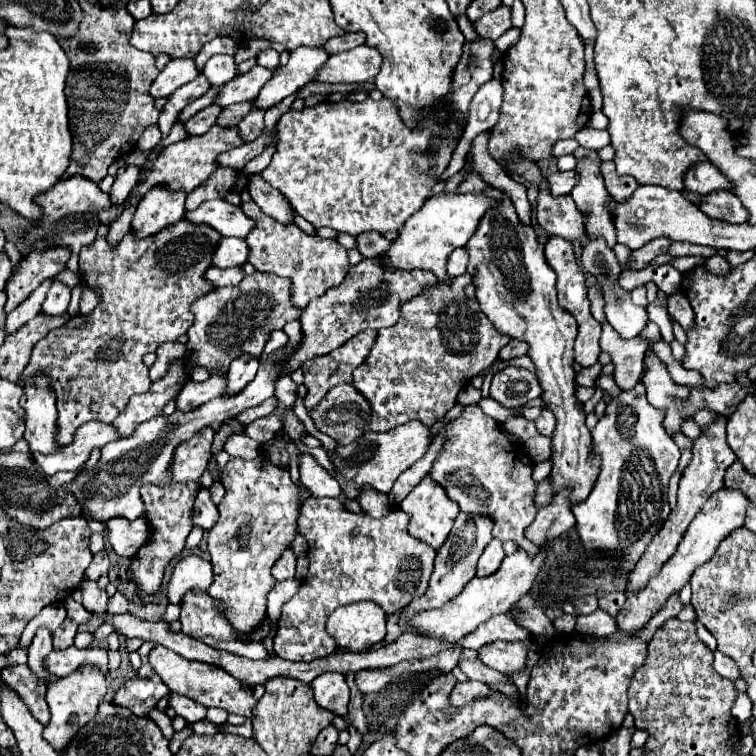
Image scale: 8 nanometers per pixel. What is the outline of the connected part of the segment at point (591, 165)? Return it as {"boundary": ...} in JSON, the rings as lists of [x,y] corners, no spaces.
{"boundary":[[[587,157],[577,159],[575,171],[579,175],[577,185],[571,191],[573,201],[577,203],[579,211],[585,211],[585,225],[587,233],[593,237],[603,237],[609,247],[613,247],[615,241],[615,227],[613,227],[613,215],[605,205],[613,201],[609,193],[605,191],[605,183],[601,179],[599,165]]]}

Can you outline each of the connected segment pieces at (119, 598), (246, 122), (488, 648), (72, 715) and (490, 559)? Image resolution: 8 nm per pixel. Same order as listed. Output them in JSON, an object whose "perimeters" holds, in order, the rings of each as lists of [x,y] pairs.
{"perimeters":[[[[115,593],[111,599],[109,599],[109,603],[107,603],[107,609],[105,609],[105,613],[107,615],[115,615],[115,613],[125,613],[127,611],[127,599],[121,595],[121,593]]],[[[251,111],[241,119],[237,129],[239,129],[239,135],[241,135],[243,143],[249,143],[249,141],[253,141],[253,139],[257,139],[261,135],[261,131],[265,127],[263,117],[265,117],[263,111]]],[[[487,643],[481,647],[479,661],[499,673],[515,673],[525,669],[525,659],[531,643]]],[[[81,667],[81,669],[73,671],[73,675],[61,677],[61,679],[57,679],[57,683],[49,683],[47,703],[49,703],[49,711],[51,711],[51,723],[43,731],[45,741],[57,753],[61,753],[69,745],[73,735],[97,715],[97,705],[101,703],[105,693],[107,693],[107,677],[97,667]]],[[[491,539],[489,547],[485,547],[485,551],[483,551],[483,555],[481,555],[479,563],[477,563],[477,575],[475,577],[487,577],[487,575],[495,573],[497,567],[501,565],[503,557],[505,557],[505,551],[503,551],[501,541]]]]}

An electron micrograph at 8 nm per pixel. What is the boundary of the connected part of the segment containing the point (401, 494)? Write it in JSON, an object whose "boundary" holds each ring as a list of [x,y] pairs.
{"boundary":[[[441,431],[441,433],[437,435],[437,439],[433,441],[433,445],[427,449],[427,453],[425,453],[413,467],[409,467],[407,471],[403,471],[403,473],[397,477],[397,481],[395,481],[395,485],[393,485],[393,489],[391,489],[391,493],[389,493],[389,503],[391,503],[391,505],[399,505],[401,499],[405,499],[407,493],[429,473],[429,469],[431,469],[431,465],[433,465],[433,461],[435,461],[435,453],[441,449],[443,435],[445,435],[445,431]]]}

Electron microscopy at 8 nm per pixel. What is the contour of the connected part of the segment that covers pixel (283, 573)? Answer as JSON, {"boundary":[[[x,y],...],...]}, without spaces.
{"boundary":[[[287,547],[287,551],[283,551],[281,559],[277,559],[277,563],[271,569],[273,577],[277,581],[285,581],[285,579],[293,579],[295,577],[295,553],[291,547]]]}

